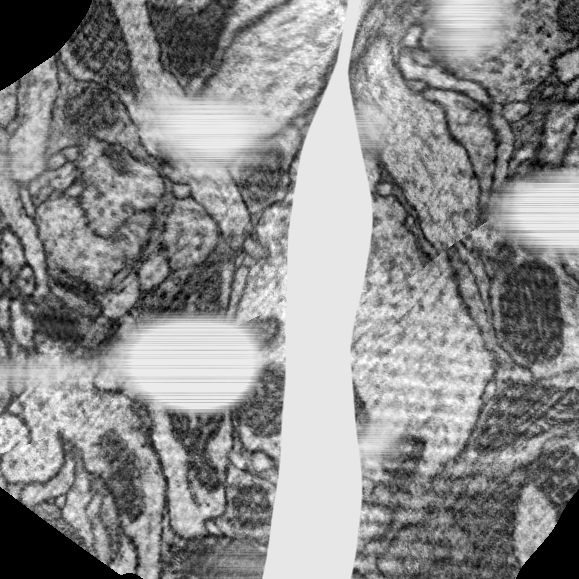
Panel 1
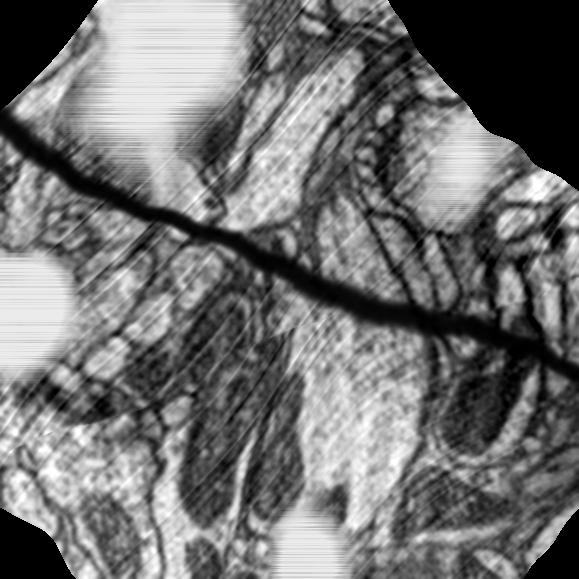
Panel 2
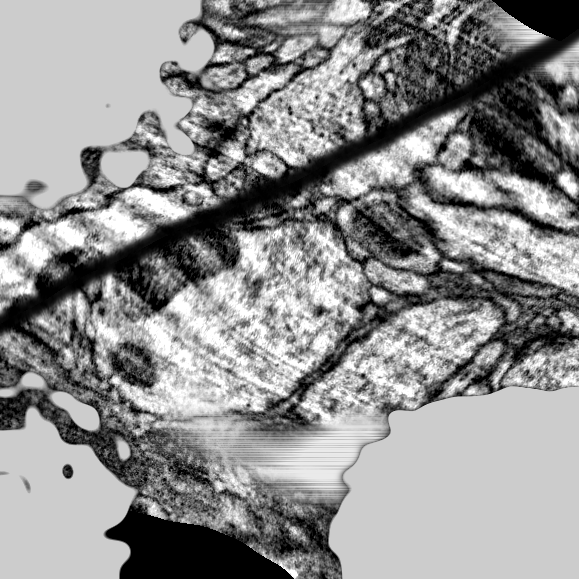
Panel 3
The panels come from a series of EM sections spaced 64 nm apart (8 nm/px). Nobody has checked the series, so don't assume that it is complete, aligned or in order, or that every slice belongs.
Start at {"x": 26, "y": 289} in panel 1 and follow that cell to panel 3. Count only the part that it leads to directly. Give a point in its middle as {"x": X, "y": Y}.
{"x": 257, "y": 63}

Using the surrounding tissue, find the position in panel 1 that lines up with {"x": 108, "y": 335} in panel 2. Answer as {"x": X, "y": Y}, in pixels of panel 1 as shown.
{"x": 127, "y": 273}

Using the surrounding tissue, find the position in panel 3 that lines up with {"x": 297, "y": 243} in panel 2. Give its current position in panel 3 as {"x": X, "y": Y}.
{"x": 422, "y": 270}

